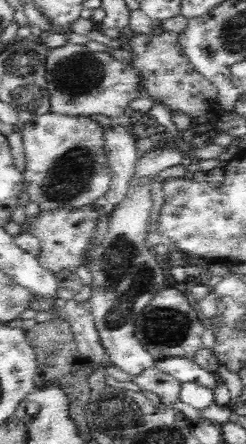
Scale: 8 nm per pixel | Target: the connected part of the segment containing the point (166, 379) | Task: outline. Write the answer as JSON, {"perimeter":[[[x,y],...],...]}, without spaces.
{"perimeter":[[[157,366],[146,370],[142,376],[138,376],[134,382],[141,389],[150,391],[158,398],[160,402],[173,403],[181,400],[182,384],[174,376],[163,372]]]}

